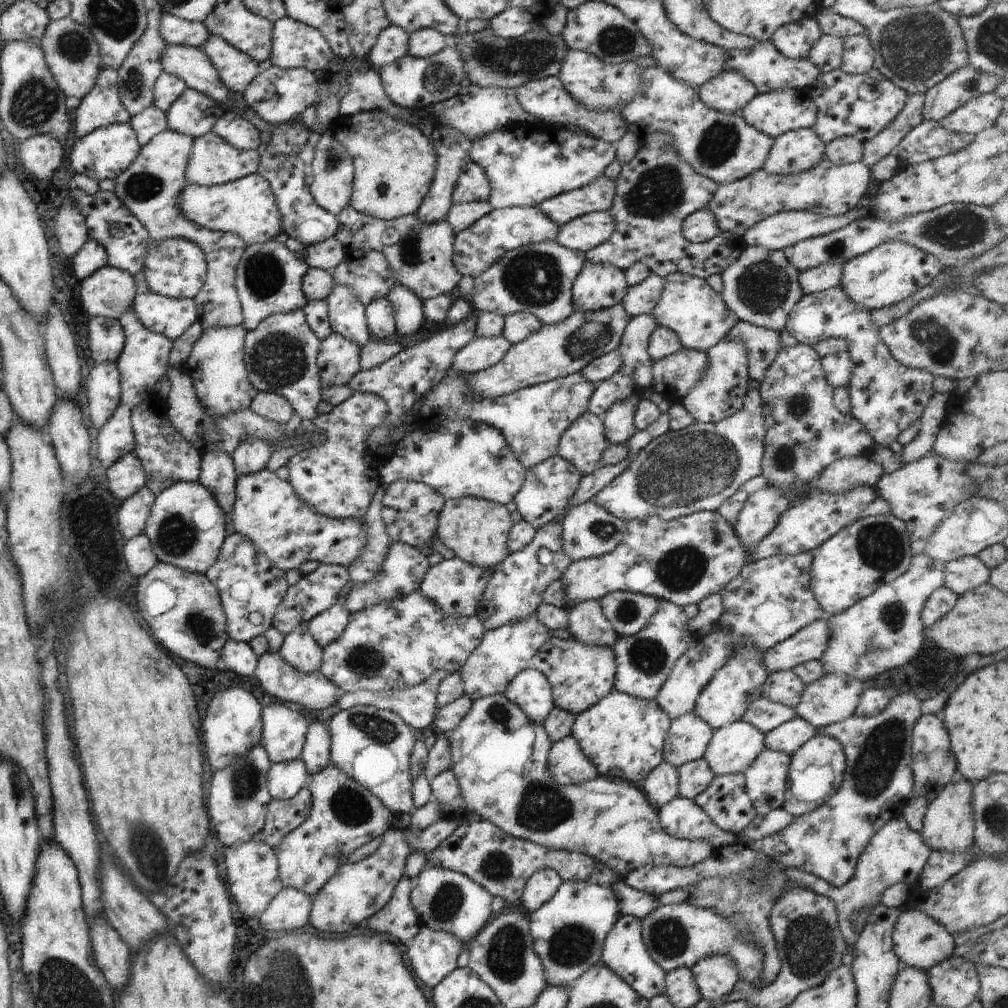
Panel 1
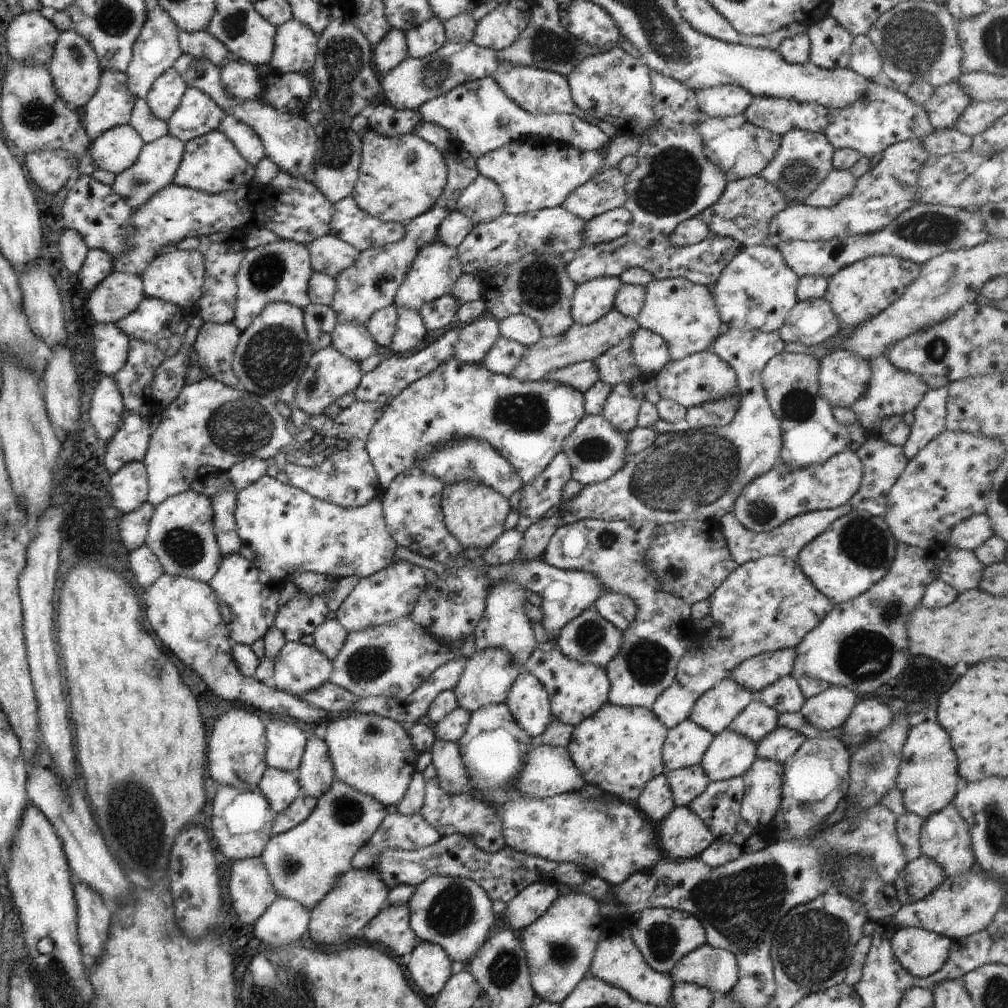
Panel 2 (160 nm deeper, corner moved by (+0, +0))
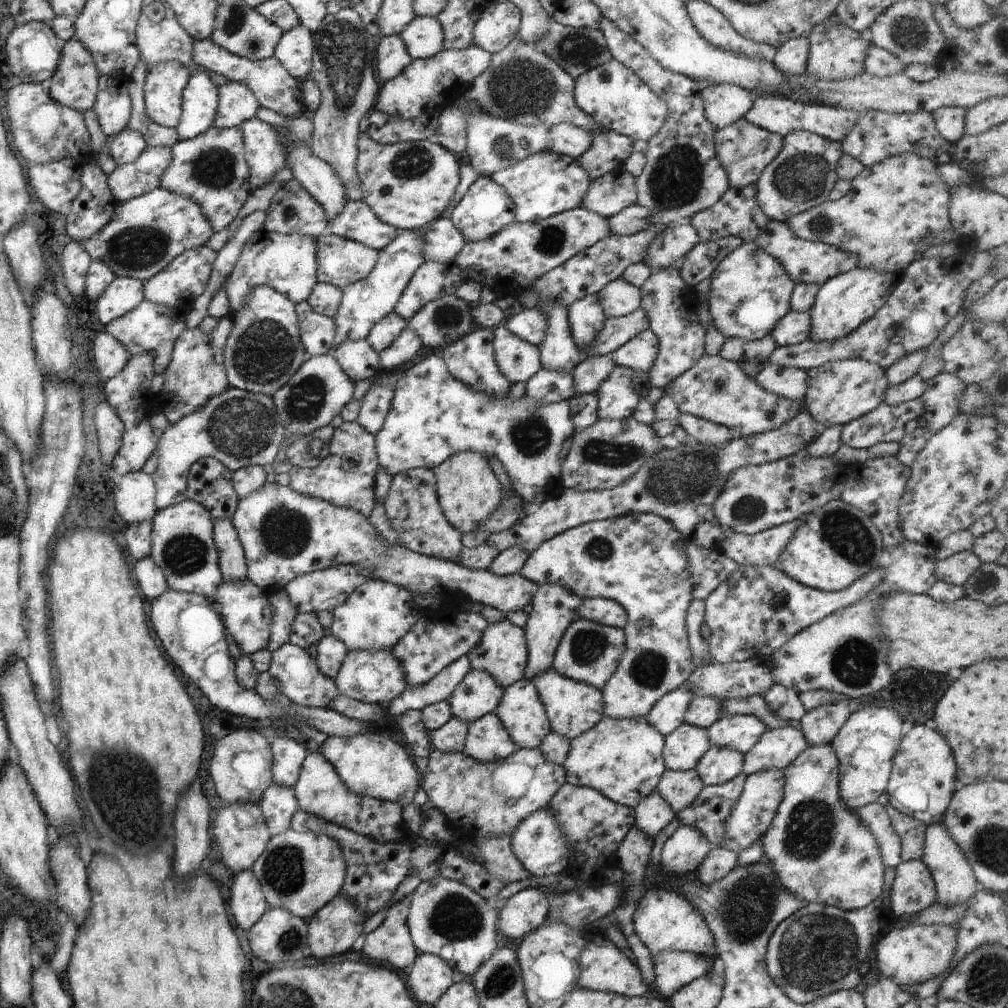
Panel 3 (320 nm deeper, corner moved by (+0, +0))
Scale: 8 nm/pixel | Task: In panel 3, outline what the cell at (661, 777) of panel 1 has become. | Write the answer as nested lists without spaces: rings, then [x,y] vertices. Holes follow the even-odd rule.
[[[653,791],[647,795],[634,808],[634,819],[632,826],[635,827],[643,836],[653,839],[660,830],[663,830],[676,814],[672,808]]]

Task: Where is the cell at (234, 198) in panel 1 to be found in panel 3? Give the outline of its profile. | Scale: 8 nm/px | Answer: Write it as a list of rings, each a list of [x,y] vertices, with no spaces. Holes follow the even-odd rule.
[[[157,187],[141,196],[122,203],[117,202],[109,220],[100,229],[86,239],[77,239],[75,242],[81,245],[91,261],[102,262],[116,277],[129,277],[143,283],[163,270],[168,262],[183,251],[202,247],[211,234],[209,224],[203,218],[199,207],[191,199]]]

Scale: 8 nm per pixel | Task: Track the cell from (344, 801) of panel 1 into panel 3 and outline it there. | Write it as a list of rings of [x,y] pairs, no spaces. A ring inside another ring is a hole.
[[[288,828],[269,838],[250,871],[271,909],[283,909],[307,921],[340,892],[345,863],[339,845],[327,835],[311,831],[298,833]]]

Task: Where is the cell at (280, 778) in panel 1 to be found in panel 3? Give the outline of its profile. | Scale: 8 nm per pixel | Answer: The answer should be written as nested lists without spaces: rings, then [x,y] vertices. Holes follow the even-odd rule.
[[[273,782],[263,791],[257,807],[262,812],[270,838],[285,832],[289,828],[290,818],[298,810],[293,789]]]

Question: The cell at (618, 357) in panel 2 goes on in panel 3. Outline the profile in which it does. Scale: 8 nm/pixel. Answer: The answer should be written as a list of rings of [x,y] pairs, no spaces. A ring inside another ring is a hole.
[[[610,356],[589,357],[577,363],[572,370],[572,396],[591,395],[597,385],[605,380],[609,371],[615,366]]]

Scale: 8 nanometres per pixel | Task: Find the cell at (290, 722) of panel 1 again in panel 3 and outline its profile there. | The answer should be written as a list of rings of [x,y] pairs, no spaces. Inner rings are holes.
[[[280,735],[273,738],[269,748],[272,754],[270,763],[273,784],[292,789],[306,757],[305,749],[289,736]]]

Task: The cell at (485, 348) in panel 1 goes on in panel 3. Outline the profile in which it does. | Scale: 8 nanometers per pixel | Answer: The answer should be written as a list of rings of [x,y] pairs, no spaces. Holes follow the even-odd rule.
[[[501,326],[491,331],[493,360],[499,372],[510,385],[525,384],[541,368],[538,346],[517,338]]]

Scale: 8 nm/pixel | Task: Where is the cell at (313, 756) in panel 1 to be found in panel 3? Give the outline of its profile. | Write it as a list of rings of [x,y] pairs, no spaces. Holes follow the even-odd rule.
[[[320,753],[306,754],[292,789],[299,811],[370,838],[374,843],[380,845],[399,843],[408,835],[402,822],[402,807],[400,804],[353,794],[341,782],[333,767]]]

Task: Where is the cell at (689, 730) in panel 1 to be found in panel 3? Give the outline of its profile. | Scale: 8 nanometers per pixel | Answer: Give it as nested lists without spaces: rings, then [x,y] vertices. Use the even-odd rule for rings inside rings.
[[[683,723],[664,736],[664,767],[670,771],[693,771],[709,747],[706,730]]]

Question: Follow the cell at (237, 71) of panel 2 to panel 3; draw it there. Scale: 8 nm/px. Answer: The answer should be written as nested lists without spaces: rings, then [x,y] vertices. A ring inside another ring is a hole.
[[[228,81],[217,86],[218,107],[212,125],[218,129],[237,127],[238,124],[255,117],[260,107],[256,98],[238,82]]]

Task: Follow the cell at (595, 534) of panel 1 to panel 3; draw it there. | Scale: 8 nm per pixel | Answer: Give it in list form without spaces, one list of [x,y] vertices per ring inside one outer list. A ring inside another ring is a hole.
[[[651,513],[589,521],[542,542],[528,554],[525,563],[518,570],[523,578],[535,585],[554,584],[571,591],[580,599],[611,599],[625,610],[628,619],[622,628],[625,637],[624,654],[601,691],[605,717],[644,717],[661,695],[683,684],[695,667],[690,659],[684,625],[686,610],[692,599],[692,588],[688,581],[688,558],[681,540],[679,531],[670,522]]]

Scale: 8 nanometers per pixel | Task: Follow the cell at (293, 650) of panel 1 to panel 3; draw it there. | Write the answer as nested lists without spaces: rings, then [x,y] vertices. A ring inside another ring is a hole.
[[[289,642],[270,653],[270,667],[267,674],[277,681],[283,696],[287,697],[291,703],[304,707],[327,709],[339,694],[334,681],[319,672],[314,658],[309,657],[305,649]]]

